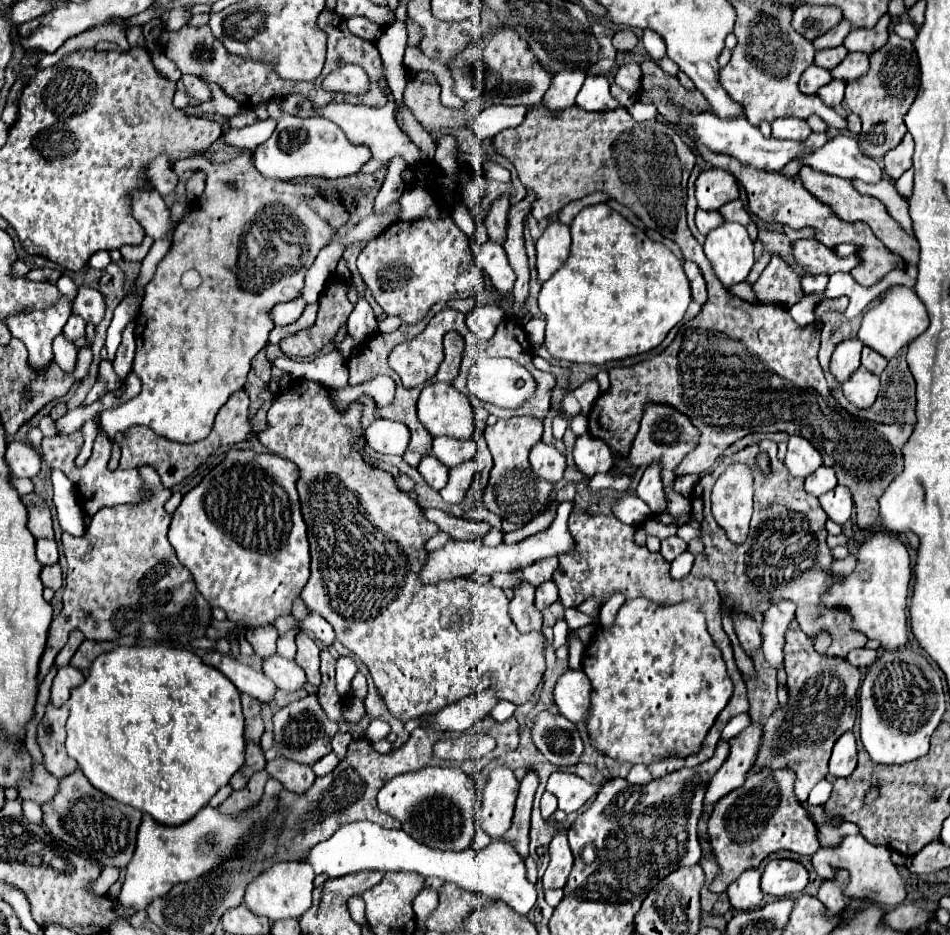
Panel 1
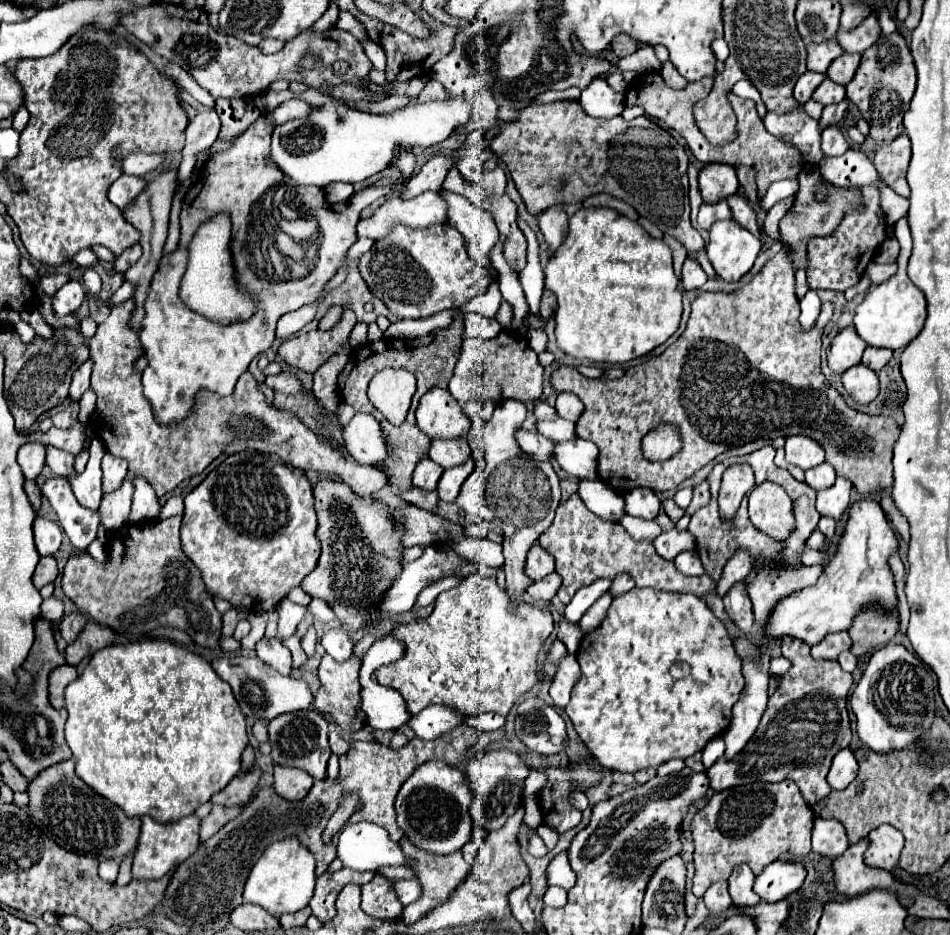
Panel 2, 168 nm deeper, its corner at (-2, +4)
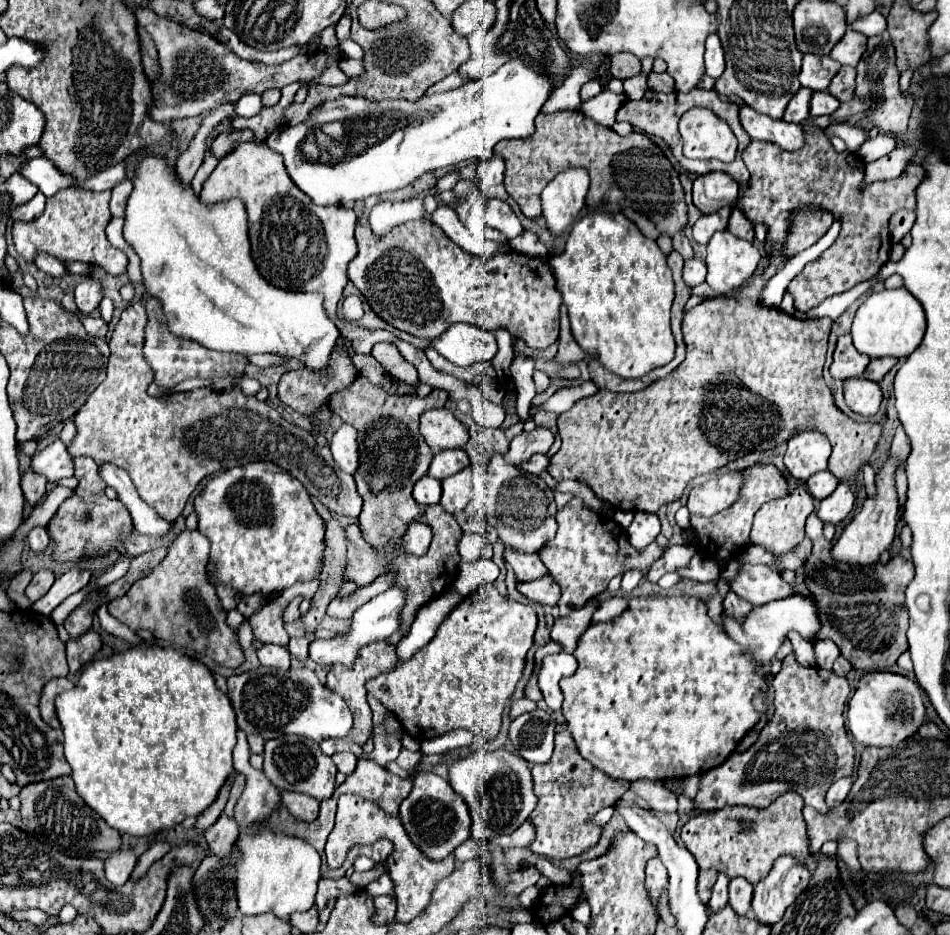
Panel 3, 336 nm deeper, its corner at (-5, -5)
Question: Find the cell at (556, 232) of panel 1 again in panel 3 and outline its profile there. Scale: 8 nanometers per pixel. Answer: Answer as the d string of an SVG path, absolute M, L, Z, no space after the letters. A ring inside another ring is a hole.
M571 168L561 172L541 192L541 206L547 226L553 234L561 234L571 226L585 206L585 194L589 190L589 174L583 168Z

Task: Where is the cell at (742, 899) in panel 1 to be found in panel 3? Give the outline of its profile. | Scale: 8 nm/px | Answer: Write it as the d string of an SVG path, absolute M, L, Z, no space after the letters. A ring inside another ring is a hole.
M733 878L729 882L729 904L731 904L731 908L739 916L745 916L751 908L751 900L753 900L753 886L743 878Z

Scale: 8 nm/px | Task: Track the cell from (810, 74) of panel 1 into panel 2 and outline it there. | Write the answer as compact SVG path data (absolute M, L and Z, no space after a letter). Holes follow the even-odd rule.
M806 71L804 75L800 75L798 81L796 81L796 87L794 87L794 97L796 97L796 101L806 103L806 101L812 97L812 93L816 91L816 87L818 87L824 79L826 79L826 75L818 75L818 73L814 73L814 71Z

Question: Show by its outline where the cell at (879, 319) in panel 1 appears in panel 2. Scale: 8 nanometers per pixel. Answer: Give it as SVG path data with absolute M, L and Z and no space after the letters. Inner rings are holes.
M902 217L896 223L896 239L902 247L900 257L898 257L898 271L892 275L888 281L872 287L866 295L866 299L856 307L856 317L854 317L854 327L858 335L872 347L886 347L886 349L900 349L906 347L924 327L926 321L926 299L924 293L910 281L906 275L908 259L910 259L910 249L912 249L912 237L910 237L910 227L908 219Z

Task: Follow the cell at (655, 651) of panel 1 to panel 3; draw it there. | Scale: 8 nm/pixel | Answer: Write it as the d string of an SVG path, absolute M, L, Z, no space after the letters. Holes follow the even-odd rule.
M641 596L641 598L631 598L629 608L613 618L611 622L593 622L583 636L579 638L579 644L573 652L573 656L579 662L579 668L573 676L563 678L559 682L561 692L563 692L563 716L567 720L567 728L573 736L573 742L579 750L579 754L591 762L597 770L605 772L611 778L635 782L641 778L647 780L669 780L669 778L687 778L693 774L703 774L709 768L717 768L717 764L723 764L725 758L729 758L737 744L743 740L747 732L761 720L763 712L757 712L753 708L753 696L757 692L767 694L767 682L765 682L765 670L757 666L757 662L747 654L743 646L733 642L709 616L707 616L707 606L693 596Z

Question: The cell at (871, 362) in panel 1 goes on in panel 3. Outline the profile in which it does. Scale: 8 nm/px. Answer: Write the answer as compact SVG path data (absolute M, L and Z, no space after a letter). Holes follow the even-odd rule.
M873 358L869 362L869 366L865 368L865 378L873 380L873 382L881 382L883 376L897 364L897 358Z

